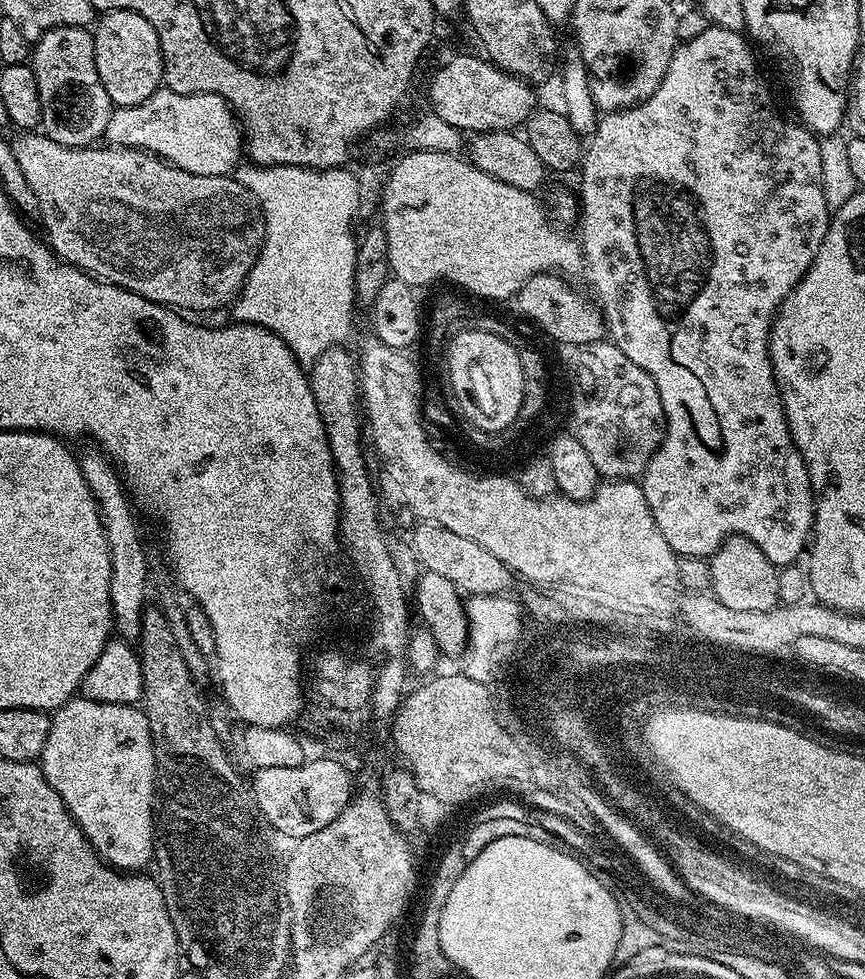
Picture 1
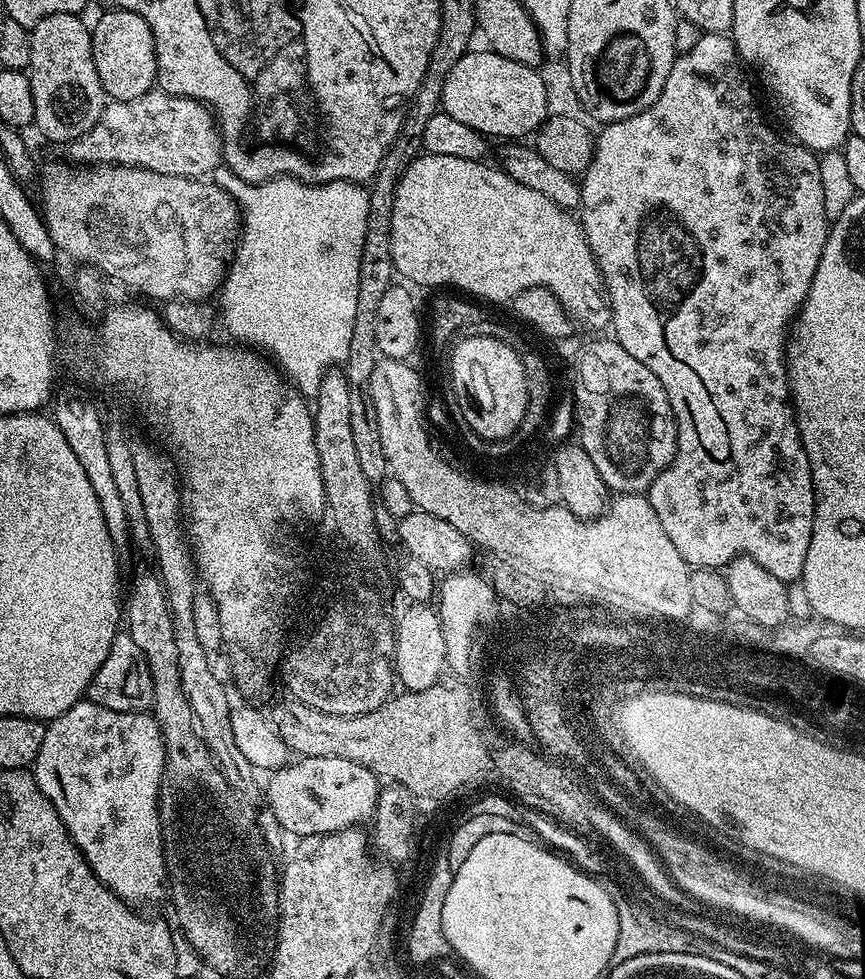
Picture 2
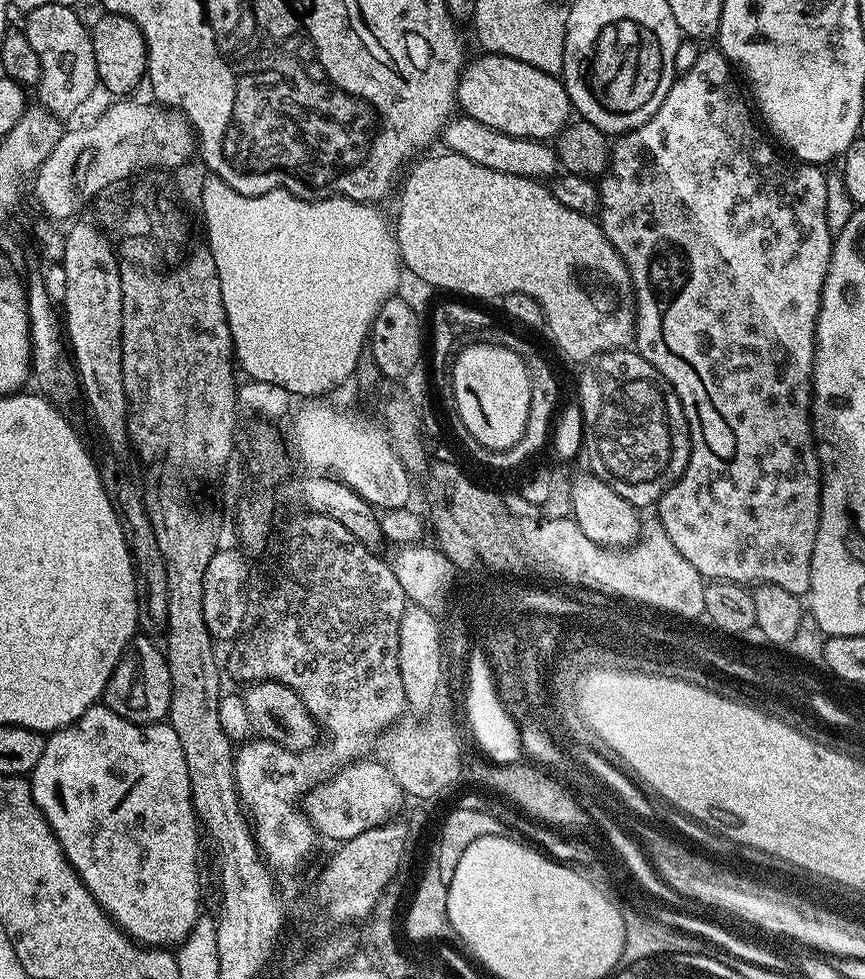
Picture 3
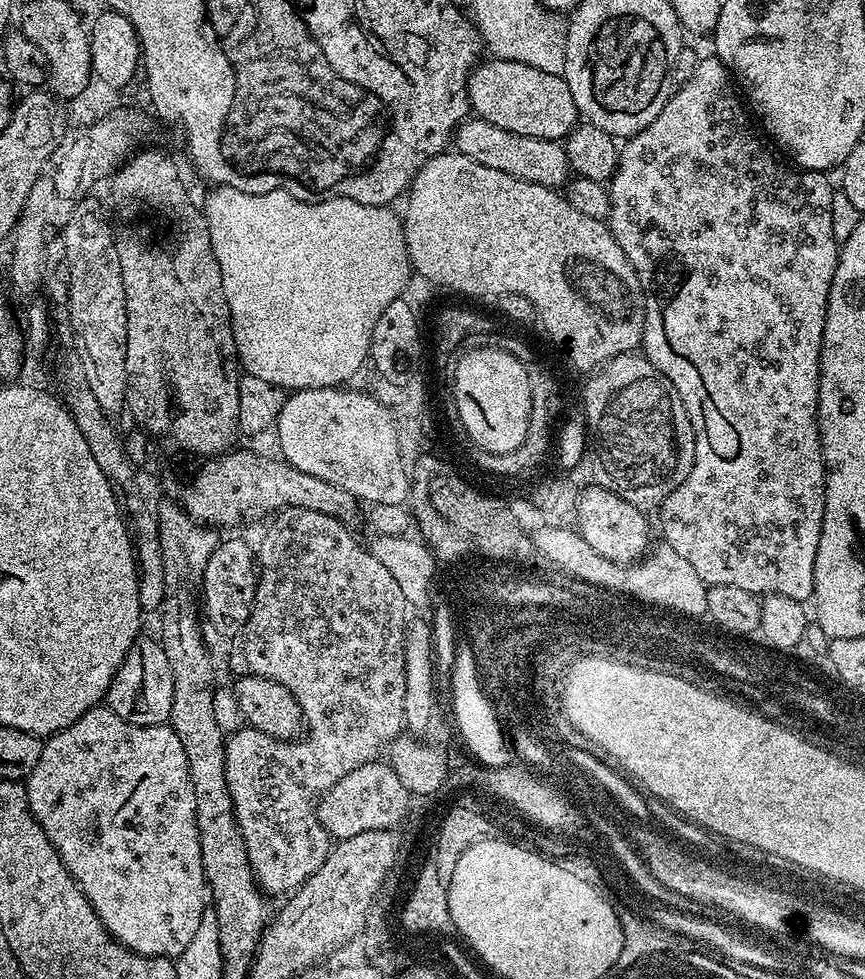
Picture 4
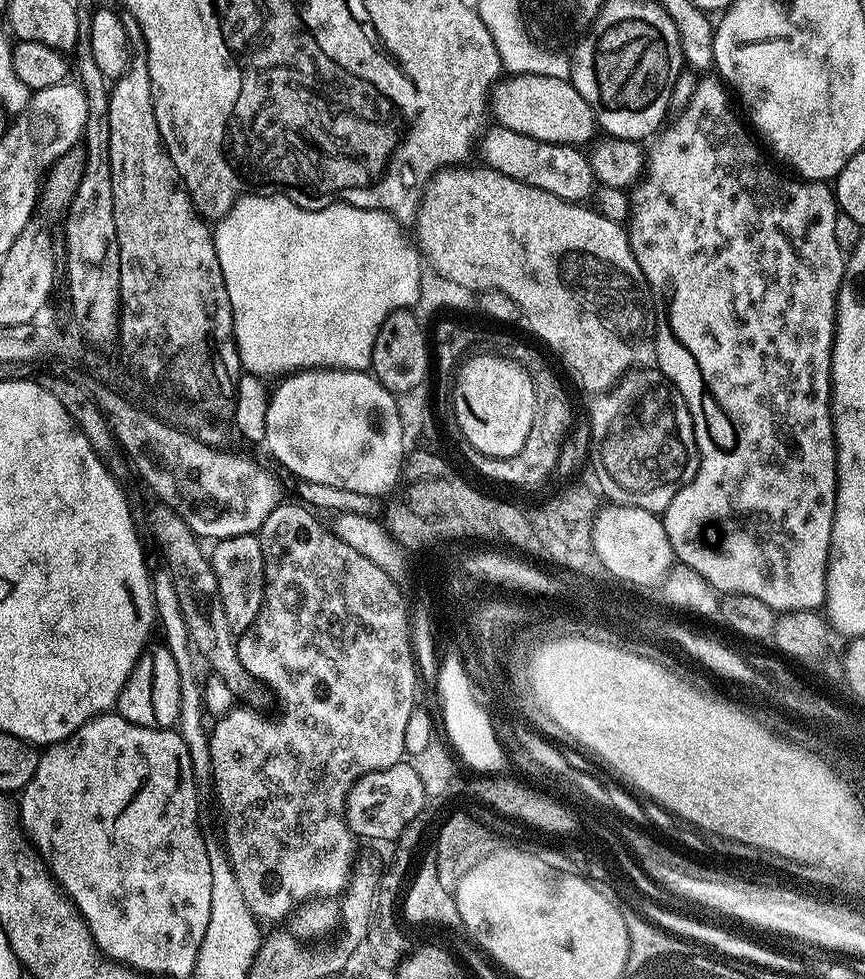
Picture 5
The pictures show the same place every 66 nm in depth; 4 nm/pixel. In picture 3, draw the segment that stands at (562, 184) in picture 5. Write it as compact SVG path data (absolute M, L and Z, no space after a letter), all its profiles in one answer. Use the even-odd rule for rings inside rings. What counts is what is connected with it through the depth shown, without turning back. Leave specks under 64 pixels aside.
M463 114L457 115L455 118L449 118L447 122L443 125L438 135L439 143L444 143L443 146L449 152L457 152L459 156L462 158L470 158L470 162L474 162L478 166L486 166L490 170L498 170L502 174L514 174L515 176L530 176L533 178L545 178L544 176L551 177L555 175L558 170L558 163L556 157L556 151L553 147L550 147L547 143L541 142L539 140L530 140L522 136L511 136L510 134L502 134L498 130L494 130L490 126L482 126L482 122L478 122L476 118L470 118L469 116L465 116Z

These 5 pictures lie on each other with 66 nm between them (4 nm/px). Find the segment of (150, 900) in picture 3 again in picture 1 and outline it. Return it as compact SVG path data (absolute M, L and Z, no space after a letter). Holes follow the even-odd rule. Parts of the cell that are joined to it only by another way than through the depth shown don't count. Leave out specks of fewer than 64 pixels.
M73 698L55 709L51 717L50 734L38 761L46 782L54 786L58 798L62 798L66 810L105 864L117 870L147 869L144 867L154 860L152 803L156 797L156 759L150 722L143 707Z

